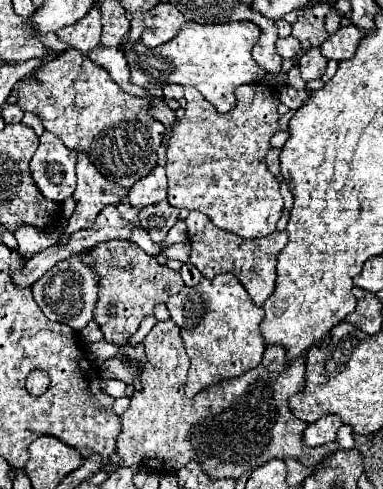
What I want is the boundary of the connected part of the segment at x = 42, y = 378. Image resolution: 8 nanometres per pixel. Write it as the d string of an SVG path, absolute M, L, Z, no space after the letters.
M32 371L28 375L26 385L28 385L30 394L40 396L40 393L44 393L44 389L48 389L48 377L44 373L40 373L40 371Z

